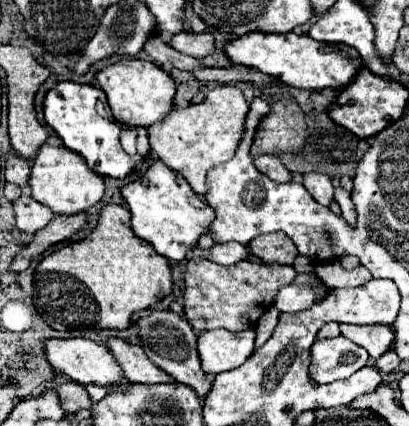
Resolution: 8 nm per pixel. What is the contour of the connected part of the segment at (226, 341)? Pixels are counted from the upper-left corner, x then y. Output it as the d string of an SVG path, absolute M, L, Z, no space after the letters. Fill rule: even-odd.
M210 330L198 338L198 354L202 360L202 370L208 374L228 372L242 366L254 352L256 330Z

